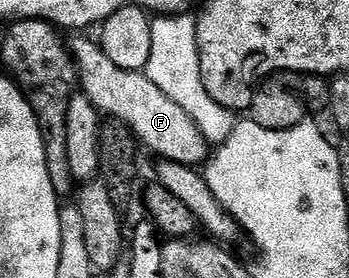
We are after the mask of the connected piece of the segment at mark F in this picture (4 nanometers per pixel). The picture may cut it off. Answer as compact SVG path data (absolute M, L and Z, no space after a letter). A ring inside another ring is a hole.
M89 35L70 36L67 44L77 65L80 92L85 94L100 114L121 121L137 136L144 148L146 145L151 152L158 153L158 158L194 167L204 166L208 162L211 146L195 119L191 119L191 115L187 115L187 111L183 111L175 99L163 95L163 91L151 83L146 73L118 67L108 57L107 51L103 51L100 40L93 38L92 41Z

